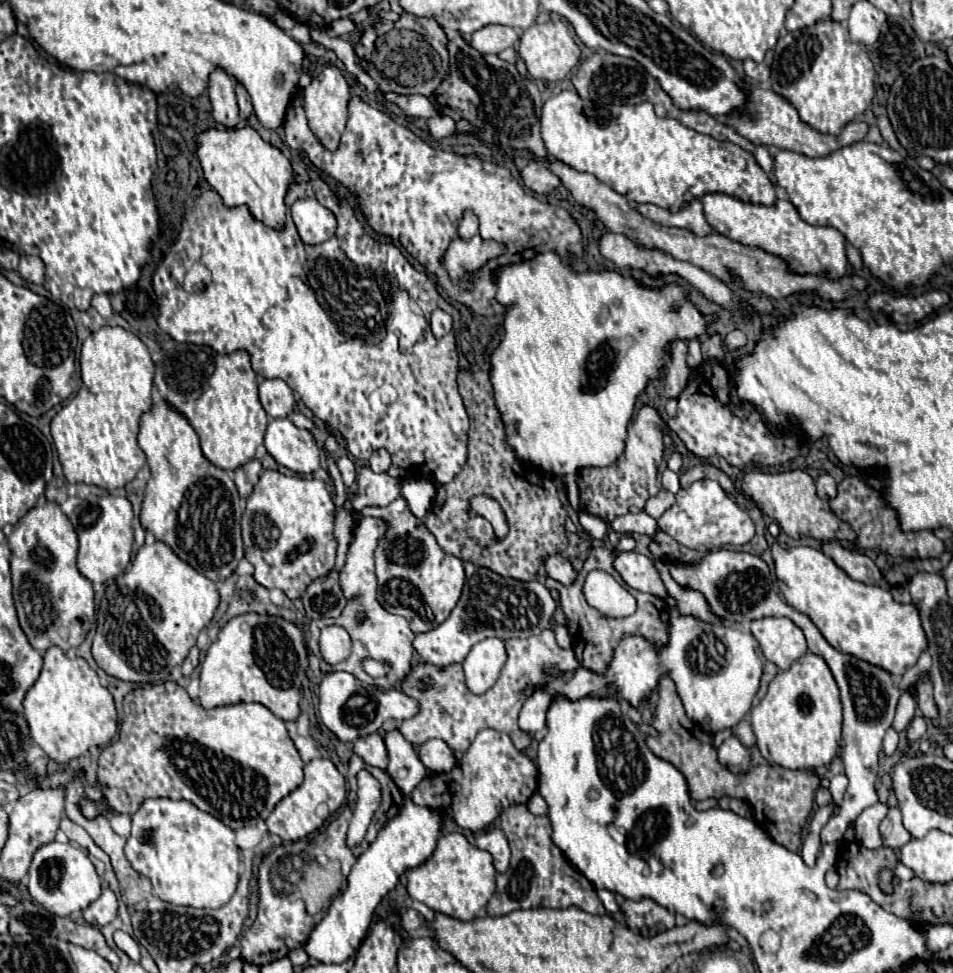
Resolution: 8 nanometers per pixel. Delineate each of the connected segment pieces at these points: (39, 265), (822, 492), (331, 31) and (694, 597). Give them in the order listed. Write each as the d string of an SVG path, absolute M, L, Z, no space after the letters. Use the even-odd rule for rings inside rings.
M23 256L21 262L19 262L19 268L17 268L19 276L25 280L25 282L31 282L31 284L41 284L43 282L43 276L45 276L45 266L39 258L33 258L33 256Z
M829 474L819 476L815 484L817 484L817 496L823 500L831 500L837 494L837 482Z
M335 20L329 28L327 28L327 34L331 38L341 38L345 34L351 34L355 30L355 24L351 20Z
M655 558L653 564L655 564L665 588L667 588L667 594L677 600L677 608L681 614L693 614L695 618L705 620L705 622L717 620L713 614L709 614L709 606L705 606L705 598L701 598L701 594L693 594L693 590L685 590L681 586L677 586L677 582L673 582L673 578L669 576L669 564L667 562Z

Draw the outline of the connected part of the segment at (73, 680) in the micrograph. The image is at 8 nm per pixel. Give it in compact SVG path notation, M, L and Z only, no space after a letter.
M57 646L47 650L43 672L25 696L23 706L31 740L59 766L85 756L93 746L109 744L117 734L117 712L111 692L101 686L99 676L83 658L69 658Z

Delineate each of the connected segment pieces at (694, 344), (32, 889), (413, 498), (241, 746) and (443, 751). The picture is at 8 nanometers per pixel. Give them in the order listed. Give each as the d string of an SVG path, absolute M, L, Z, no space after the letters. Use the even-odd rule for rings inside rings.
M694 339L688 342L687 364L689 367L697 367L703 363L703 356L701 352L701 343Z
M49 842L37 848L29 866L27 888L37 904L41 904L45 910L57 916L69 916L73 912L81 912L101 894L99 876L87 854L81 848L75 848L71 844L59 844L59 842Z
M415 478L415 480L405 480L403 486L401 486L401 494L403 498L407 500L409 504L409 510L419 518L423 520L425 514L429 512L431 504L433 504L433 498L435 498L435 484L429 482L427 478Z
M165 682L165 684L155 684L155 686L147 686L147 688L137 688L133 692L129 692L125 696L125 704L123 704L123 712L125 712L125 722L121 722L121 728L119 728L119 740L109 744L101 756L99 756L99 762L97 762L97 782L99 782L99 790L105 798L105 802L121 812L121 814L135 814L139 810L139 806L143 804L143 800L147 798L169 798L169 800L189 800L193 802L197 808L201 808L203 812L209 812L211 816L215 816L217 820L221 820L225 826L229 826L231 830L237 830L237 828L243 828L243 826L249 826L255 822L255 818L261 818L265 820L271 810L277 806L277 802L281 802L285 796L289 796L295 788L299 788L303 784L303 768L305 768L305 762L301 760L287 728L285 728L285 722L281 718L277 718L271 710L267 710L263 704L231 704L231 706L221 706L221 708L213 708L213 710L205 710L201 708L197 702L193 702L187 692L177 686L175 682Z
M429 740L419 748L419 758L425 764L425 768L429 772L435 774L443 774L443 772L451 772L457 764L453 750L441 742L441 740Z

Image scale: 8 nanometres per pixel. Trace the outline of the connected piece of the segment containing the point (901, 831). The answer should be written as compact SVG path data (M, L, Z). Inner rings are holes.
M897 808L889 810L889 814L883 818L879 830L881 830L881 838L883 838L885 846L895 848L895 850L899 850L901 846L905 846L911 840L911 834L903 828L901 812Z

